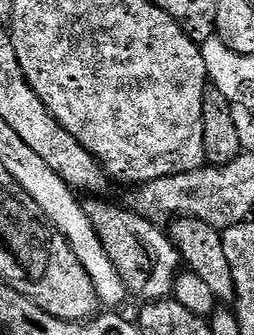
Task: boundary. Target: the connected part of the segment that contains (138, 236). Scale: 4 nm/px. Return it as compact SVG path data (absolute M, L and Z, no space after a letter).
M99 203L88 204L85 212L107 252L109 263L113 263L132 298L140 297L140 302L146 303L172 296L175 279L181 269L181 258L170 238L164 232L162 234L152 220L140 217L134 211L125 213Z

